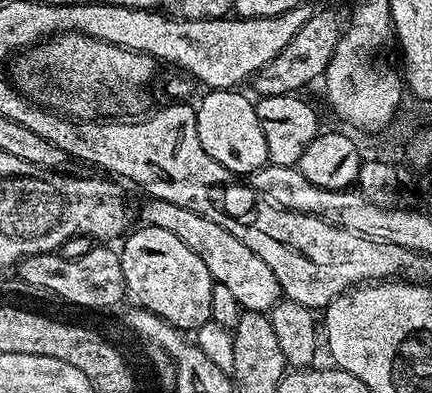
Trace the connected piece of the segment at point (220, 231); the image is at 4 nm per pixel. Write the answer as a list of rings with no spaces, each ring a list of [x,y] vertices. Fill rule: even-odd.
[[[147,197],[146,203],[142,206],[141,221],[147,226],[164,228],[164,232],[172,232],[204,260],[204,268],[213,276],[215,283],[223,285],[236,296],[238,304],[242,310],[260,310],[269,312],[273,310],[277,302],[283,301],[284,295],[280,288],[280,280],[276,280],[276,275],[272,273],[272,268],[248,248],[248,244],[243,244],[241,240],[236,240],[228,228],[220,228],[220,224],[215,224],[212,220],[204,220],[204,216],[196,216],[196,212],[188,212],[188,208],[180,208],[180,204],[168,204],[168,200],[156,200]]]

